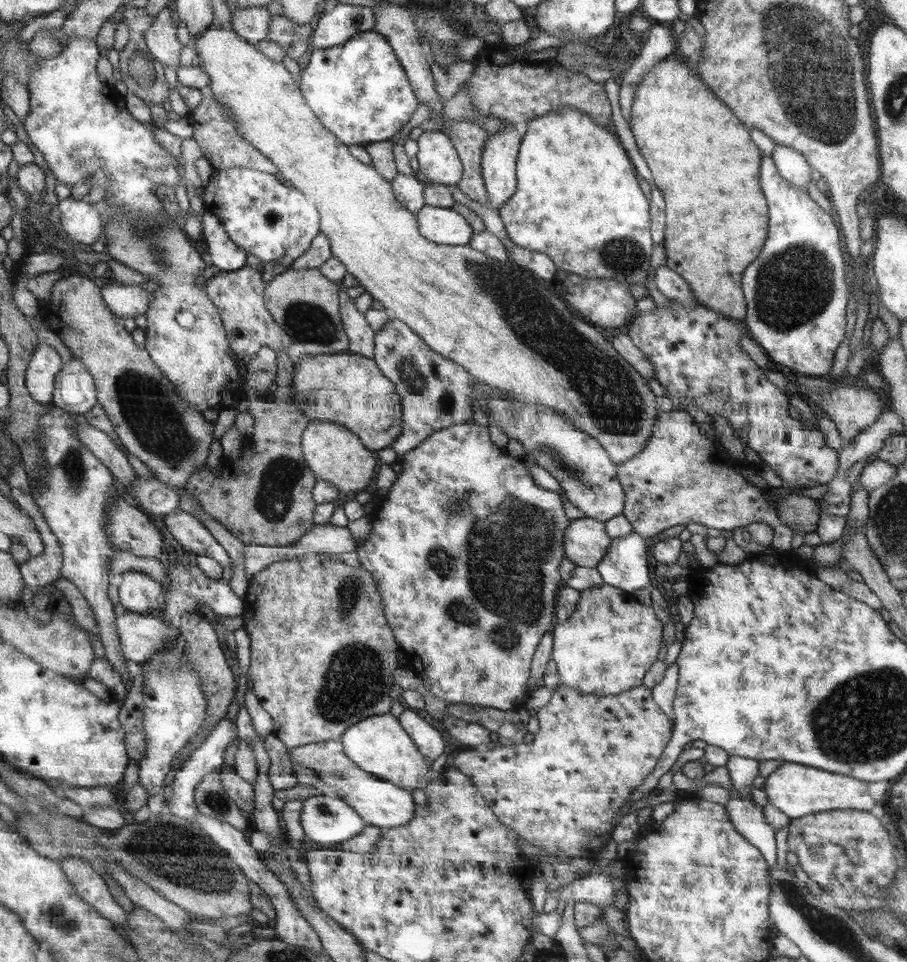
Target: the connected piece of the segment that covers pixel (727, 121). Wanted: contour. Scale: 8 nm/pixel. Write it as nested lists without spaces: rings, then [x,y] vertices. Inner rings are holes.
[[[676,52],[666,56],[658,64],[654,64],[652,70],[638,84],[634,100],[632,100],[632,108],[630,108],[629,124],[639,151],[645,157],[652,174],[654,174],[654,182],[666,198],[666,240],[664,240],[664,248],[666,248],[666,258],[668,258],[668,262],[666,262],[667,269],[678,270],[678,274],[682,274],[682,278],[686,279],[686,283],[690,285],[690,289],[693,290],[700,304],[714,310],[714,312],[720,312],[728,318],[743,320],[748,309],[748,303],[745,300],[744,290],[742,290],[742,272],[758,258],[758,254],[760,254],[760,250],[762,250],[762,246],[768,238],[768,204],[766,204],[766,198],[764,198],[762,188],[760,188],[762,154],[760,154],[760,148],[750,140],[750,128],[744,126],[734,116],[734,112],[708,90],[708,85],[704,84],[704,81],[694,74],[694,70],[688,68],[688,64]]]

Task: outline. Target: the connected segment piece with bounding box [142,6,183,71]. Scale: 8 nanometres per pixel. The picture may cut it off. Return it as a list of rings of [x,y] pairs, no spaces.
[[[166,7],[156,15],[152,28],[148,28],[142,36],[146,45],[158,62],[170,66],[174,70],[180,68],[180,52],[183,44],[176,35],[177,23],[172,7]]]

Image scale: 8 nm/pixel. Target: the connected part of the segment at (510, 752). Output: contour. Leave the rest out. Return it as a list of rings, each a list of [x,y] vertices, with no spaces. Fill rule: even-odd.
[[[560,685],[553,689],[551,700],[537,710],[536,716],[539,732],[531,744],[517,749],[492,744],[484,752],[468,748],[458,752],[452,764],[469,775],[497,817],[520,839],[536,844],[550,855],[564,852],[568,858],[596,859],[598,850],[604,848],[602,844],[608,844],[612,838],[620,808],[664,756],[673,736],[670,717],[652,699],[650,688],[643,685],[616,696],[584,694]]]

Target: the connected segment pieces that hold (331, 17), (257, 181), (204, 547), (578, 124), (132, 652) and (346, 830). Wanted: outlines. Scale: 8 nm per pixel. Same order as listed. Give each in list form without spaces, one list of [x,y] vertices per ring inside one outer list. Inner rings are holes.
[[[338,3],[312,29],[310,42],[315,48],[326,50],[350,41],[357,33],[376,29],[377,15],[370,7]]]
[[[230,168],[216,171],[204,187],[201,201],[206,212],[216,214],[226,228],[230,238],[244,248],[248,254],[260,258],[262,264],[274,262],[290,268],[297,258],[302,257],[321,230],[321,214],[301,191],[285,186],[275,175],[250,168]]]
[[[176,510],[166,515],[164,522],[186,552],[213,558],[223,568],[232,568],[232,558],[224,546],[214,539],[208,528],[194,515]]]
[[[560,108],[560,110],[556,110],[556,114],[532,118],[527,128],[530,130],[524,130],[522,147],[517,159],[517,192],[510,202],[502,209],[498,209],[498,215],[504,221],[504,227],[506,227],[506,233],[510,235],[510,239],[522,248],[547,254],[559,270],[571,274],[578,274],[584,278],[608,278],[608,280],[618,280],[627,285],[646,284],[650,280],[650,272],[652,272],[650,258],[652,258],[652,250],[654,250],[654,242],[650,236],[650,200],[640,190],[636,170],[634,170],[626,150],[620,146],[618,138],[608,132],[609,128],[602,127],[600,123],[594,122],[594,119],[590,118],[588,114],[584,114],[576,108]]]
[[[138,613],[122,614],[115,618],[119,648],[134,666],[150,661],[152,655],[163,651],[173,640],[180,639],[180,629],[164,623],[160,616]]]
[[[325,791],[302,800],[300,823],[305,835],[322,848],[358,836],[366,822],[344,799]]]

